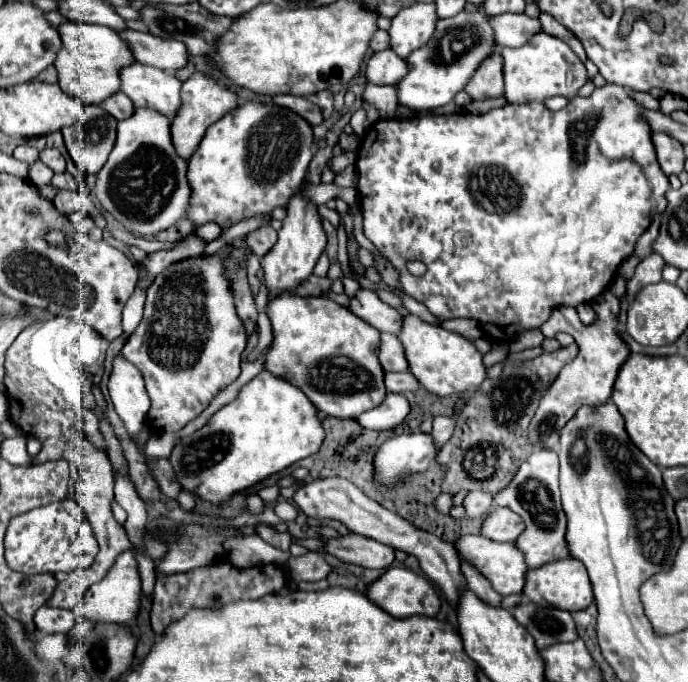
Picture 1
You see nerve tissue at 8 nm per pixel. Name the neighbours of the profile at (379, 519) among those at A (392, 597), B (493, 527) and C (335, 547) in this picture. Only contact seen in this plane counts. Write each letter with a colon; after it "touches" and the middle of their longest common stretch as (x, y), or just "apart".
A: touches (431, 582)
B: apart
C: touches (374, 539)

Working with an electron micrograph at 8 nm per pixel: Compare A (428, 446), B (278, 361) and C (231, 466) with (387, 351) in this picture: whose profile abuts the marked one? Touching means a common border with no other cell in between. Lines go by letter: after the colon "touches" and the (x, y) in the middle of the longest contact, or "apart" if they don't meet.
A: apart
B: touches (378, 353)
C: apart

